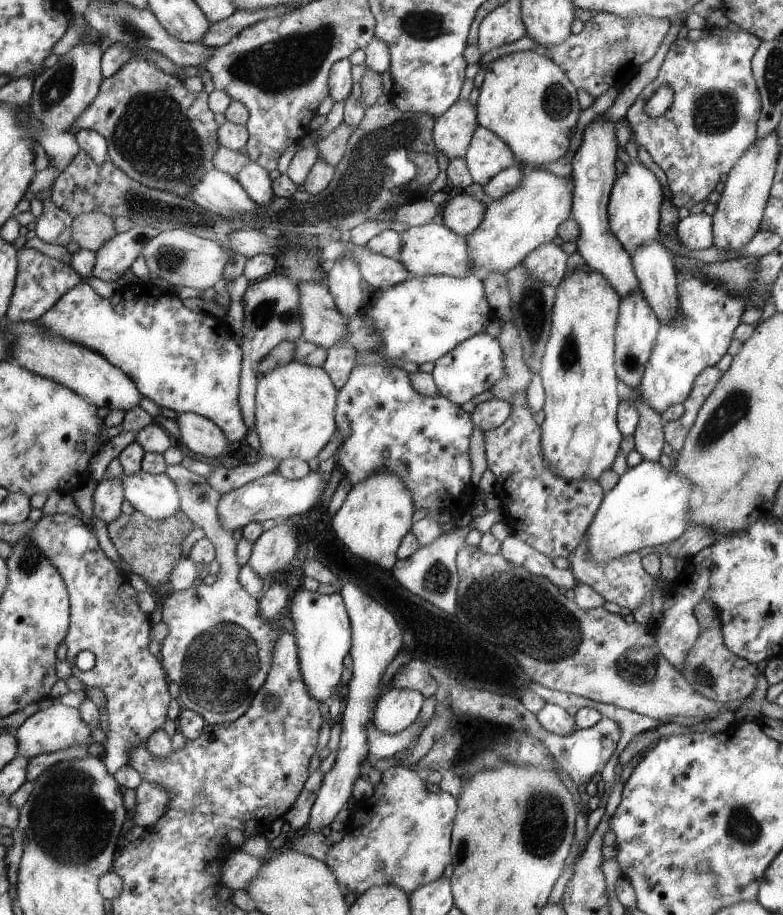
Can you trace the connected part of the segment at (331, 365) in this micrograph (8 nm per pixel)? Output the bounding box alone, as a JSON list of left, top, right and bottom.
[324,341,357,391]

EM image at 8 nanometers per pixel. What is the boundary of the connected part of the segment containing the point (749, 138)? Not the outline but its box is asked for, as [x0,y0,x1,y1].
[626,26,763,209]

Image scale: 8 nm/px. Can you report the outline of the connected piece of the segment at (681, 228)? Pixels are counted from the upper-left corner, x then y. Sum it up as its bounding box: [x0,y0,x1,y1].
[677,213,714,251]

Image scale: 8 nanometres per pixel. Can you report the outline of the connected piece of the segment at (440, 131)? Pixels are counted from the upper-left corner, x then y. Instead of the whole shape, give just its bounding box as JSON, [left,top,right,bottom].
[433,100,478,159]

